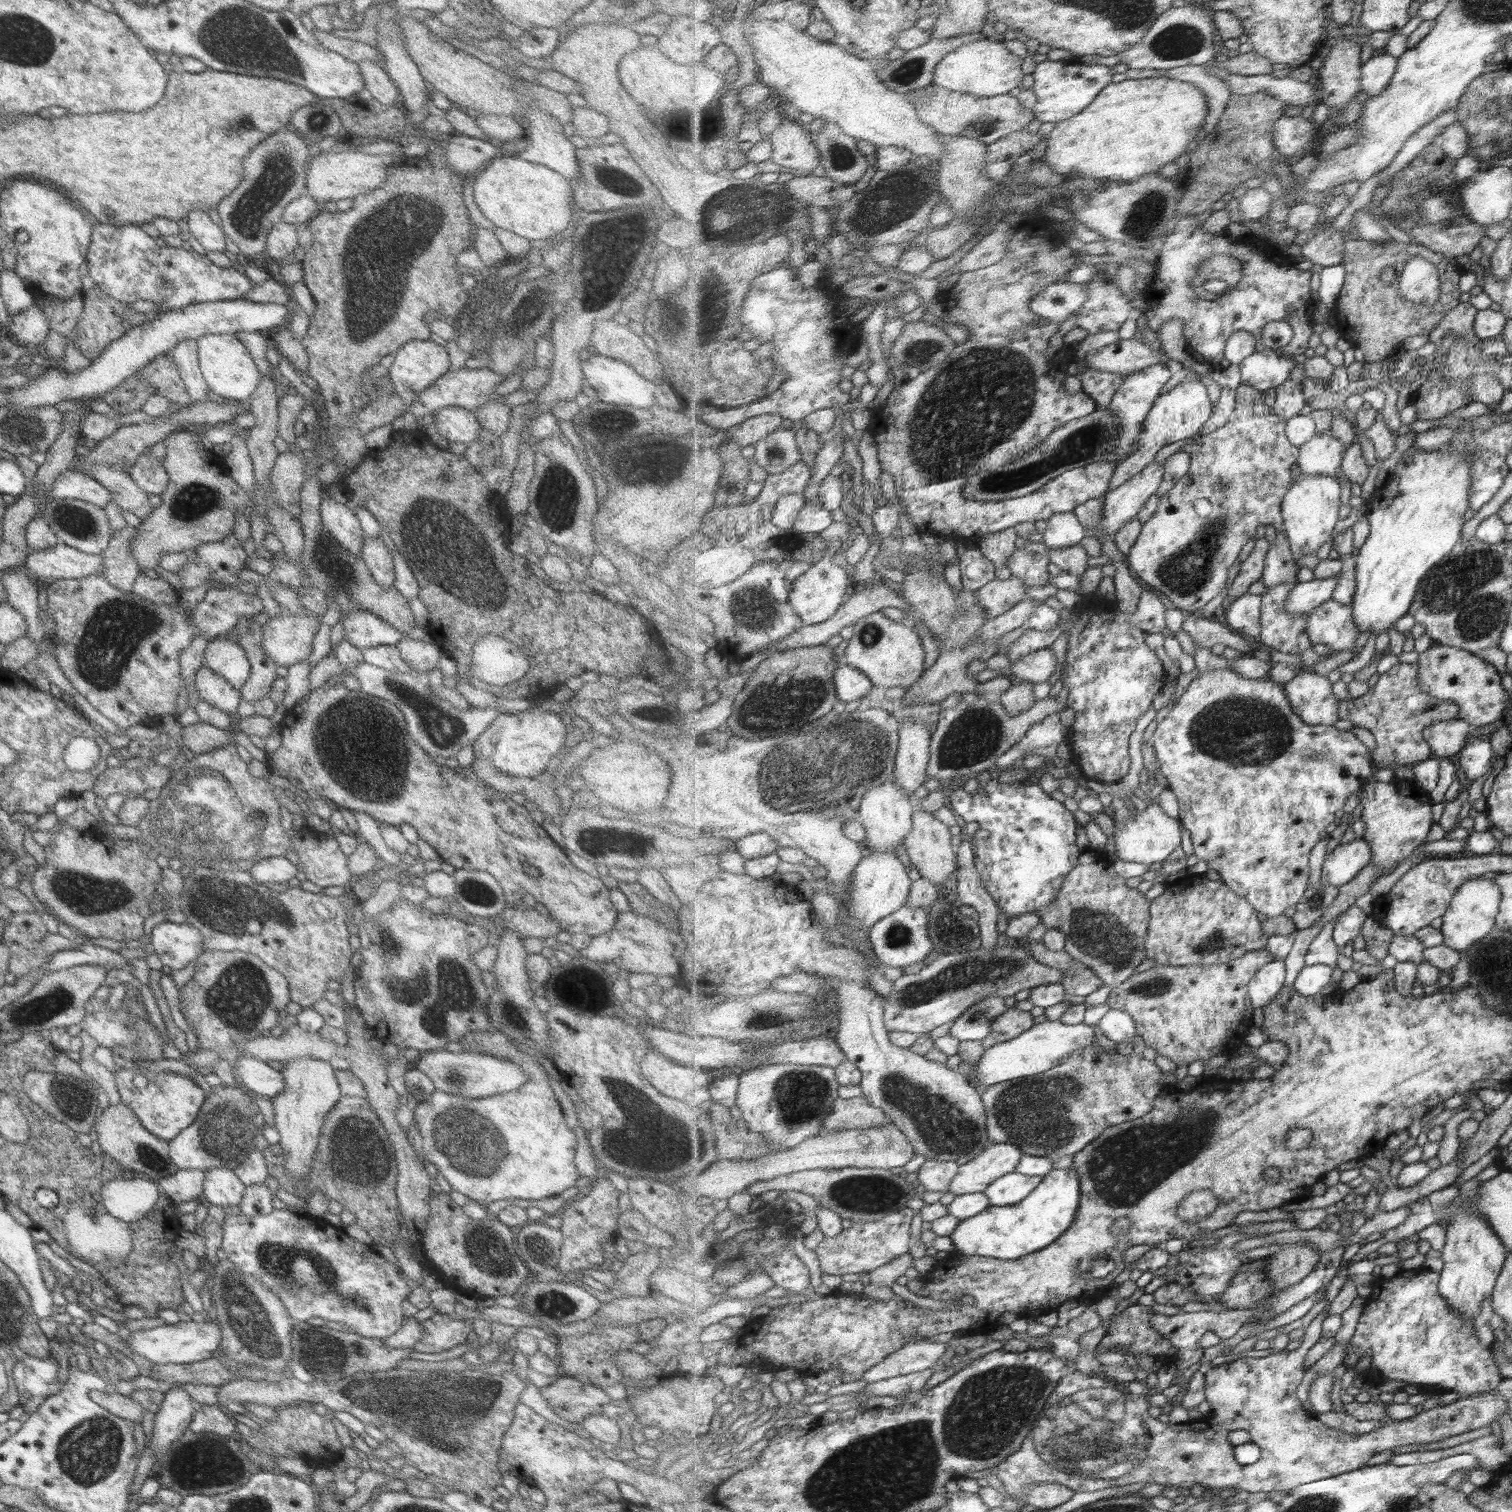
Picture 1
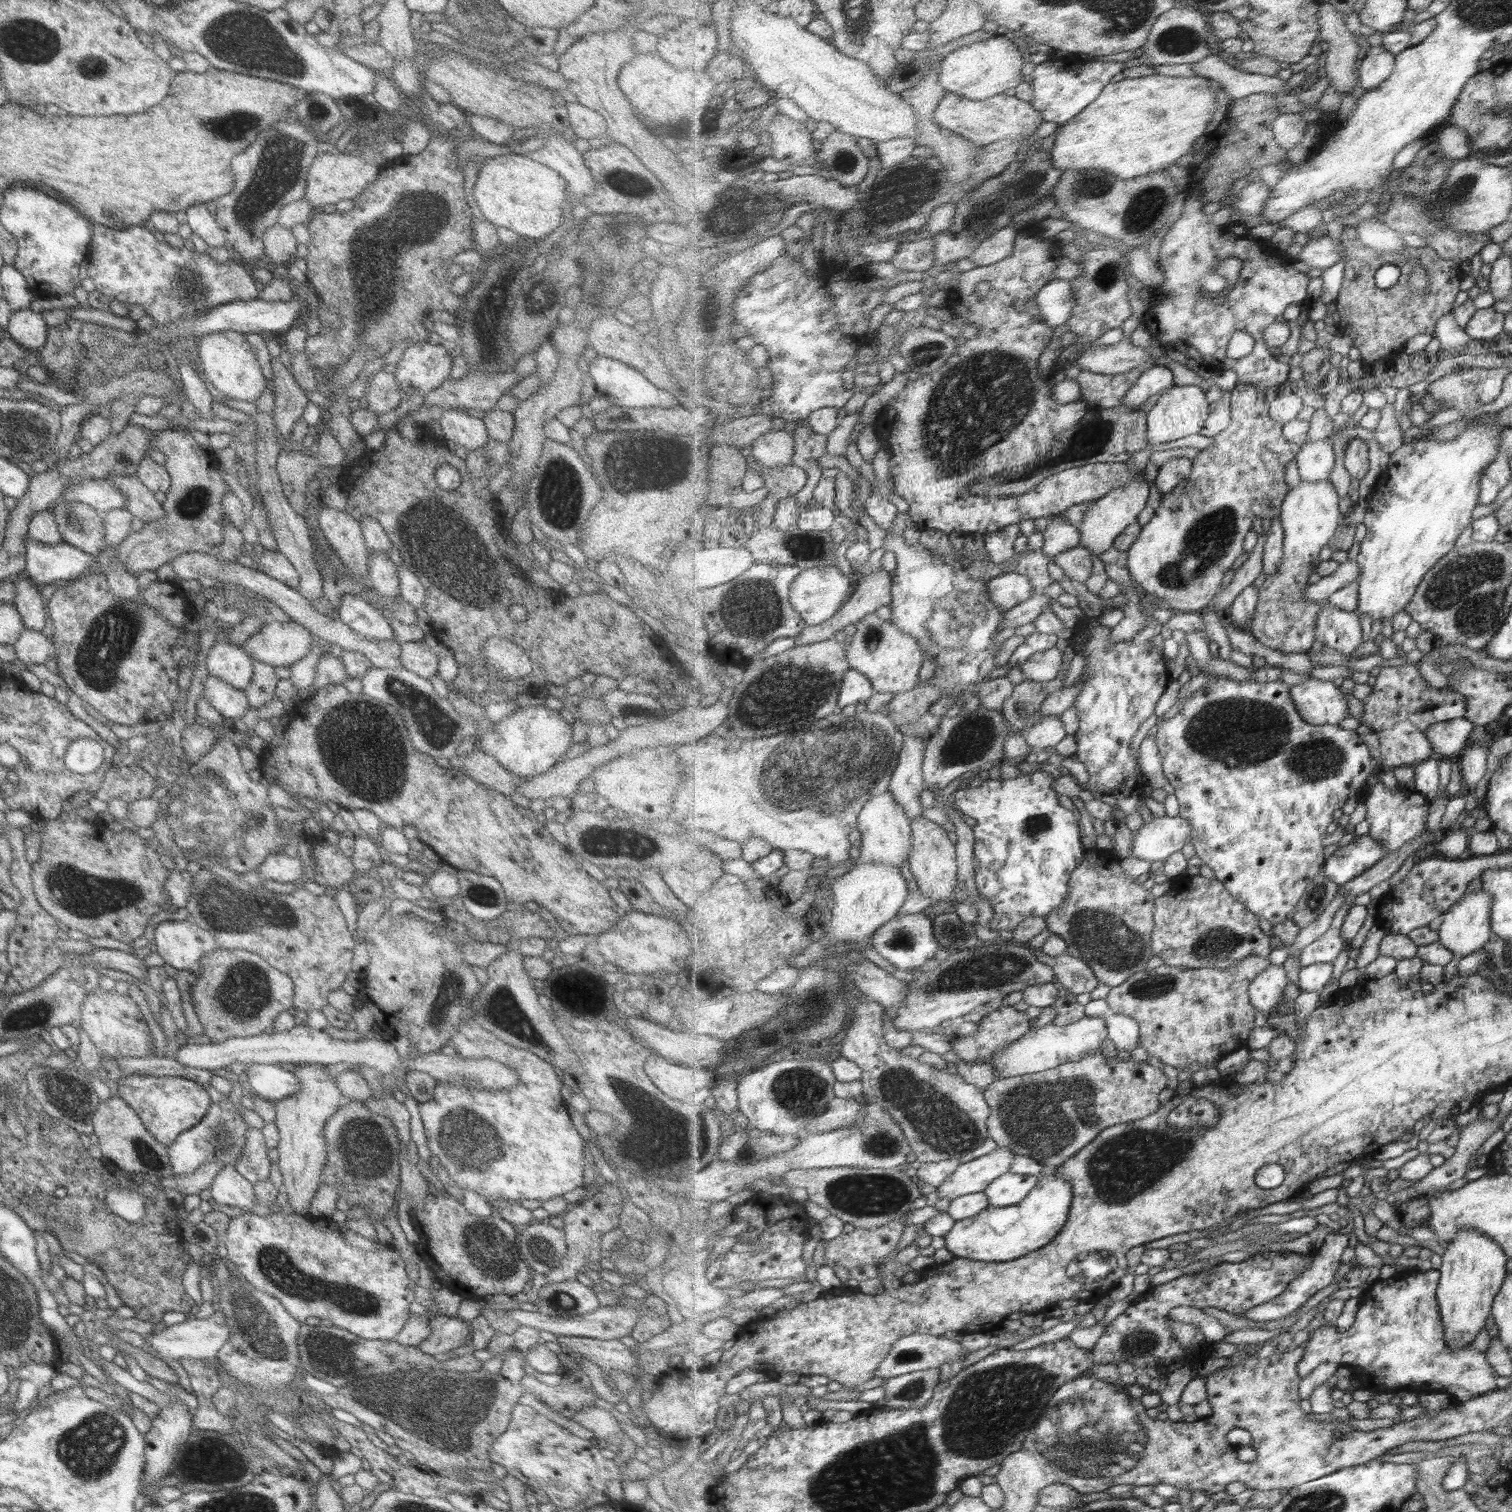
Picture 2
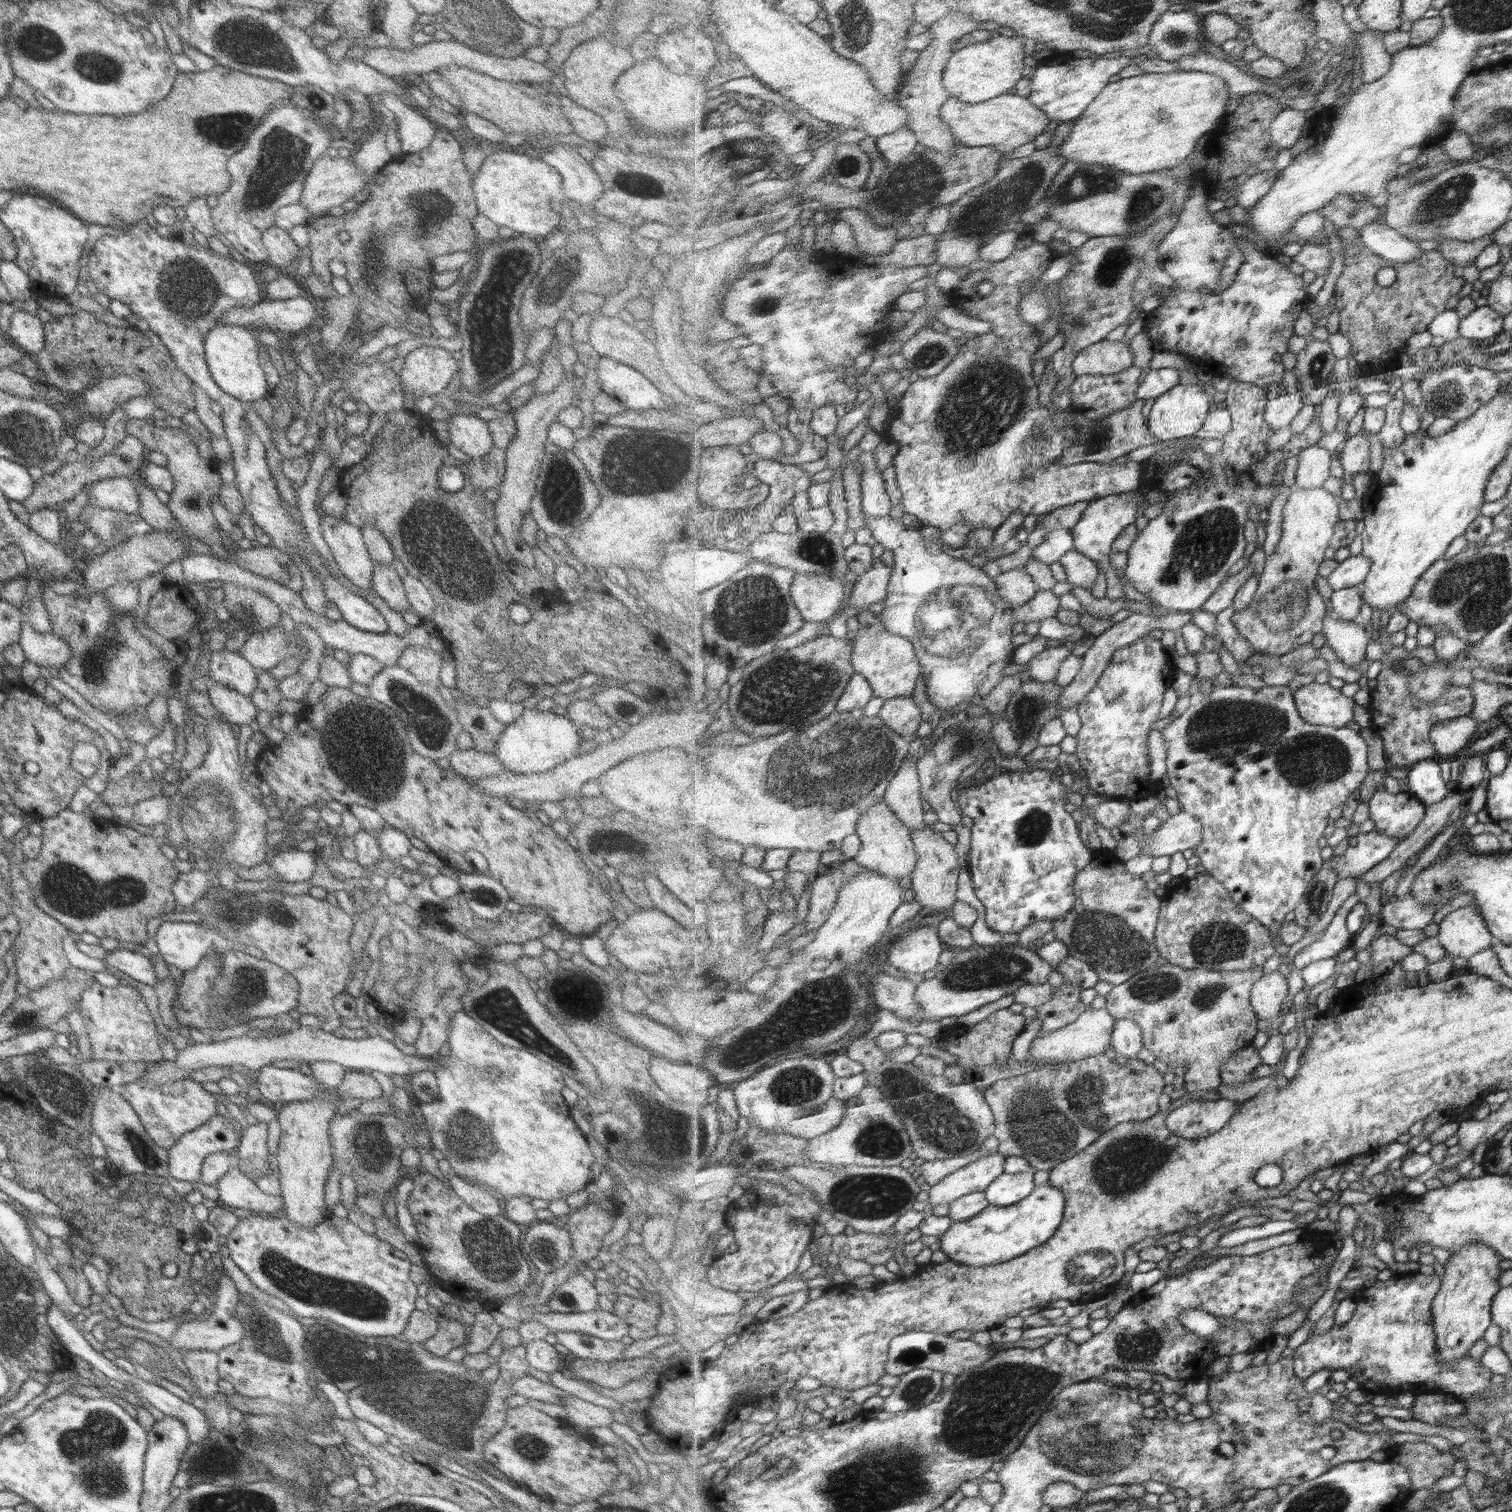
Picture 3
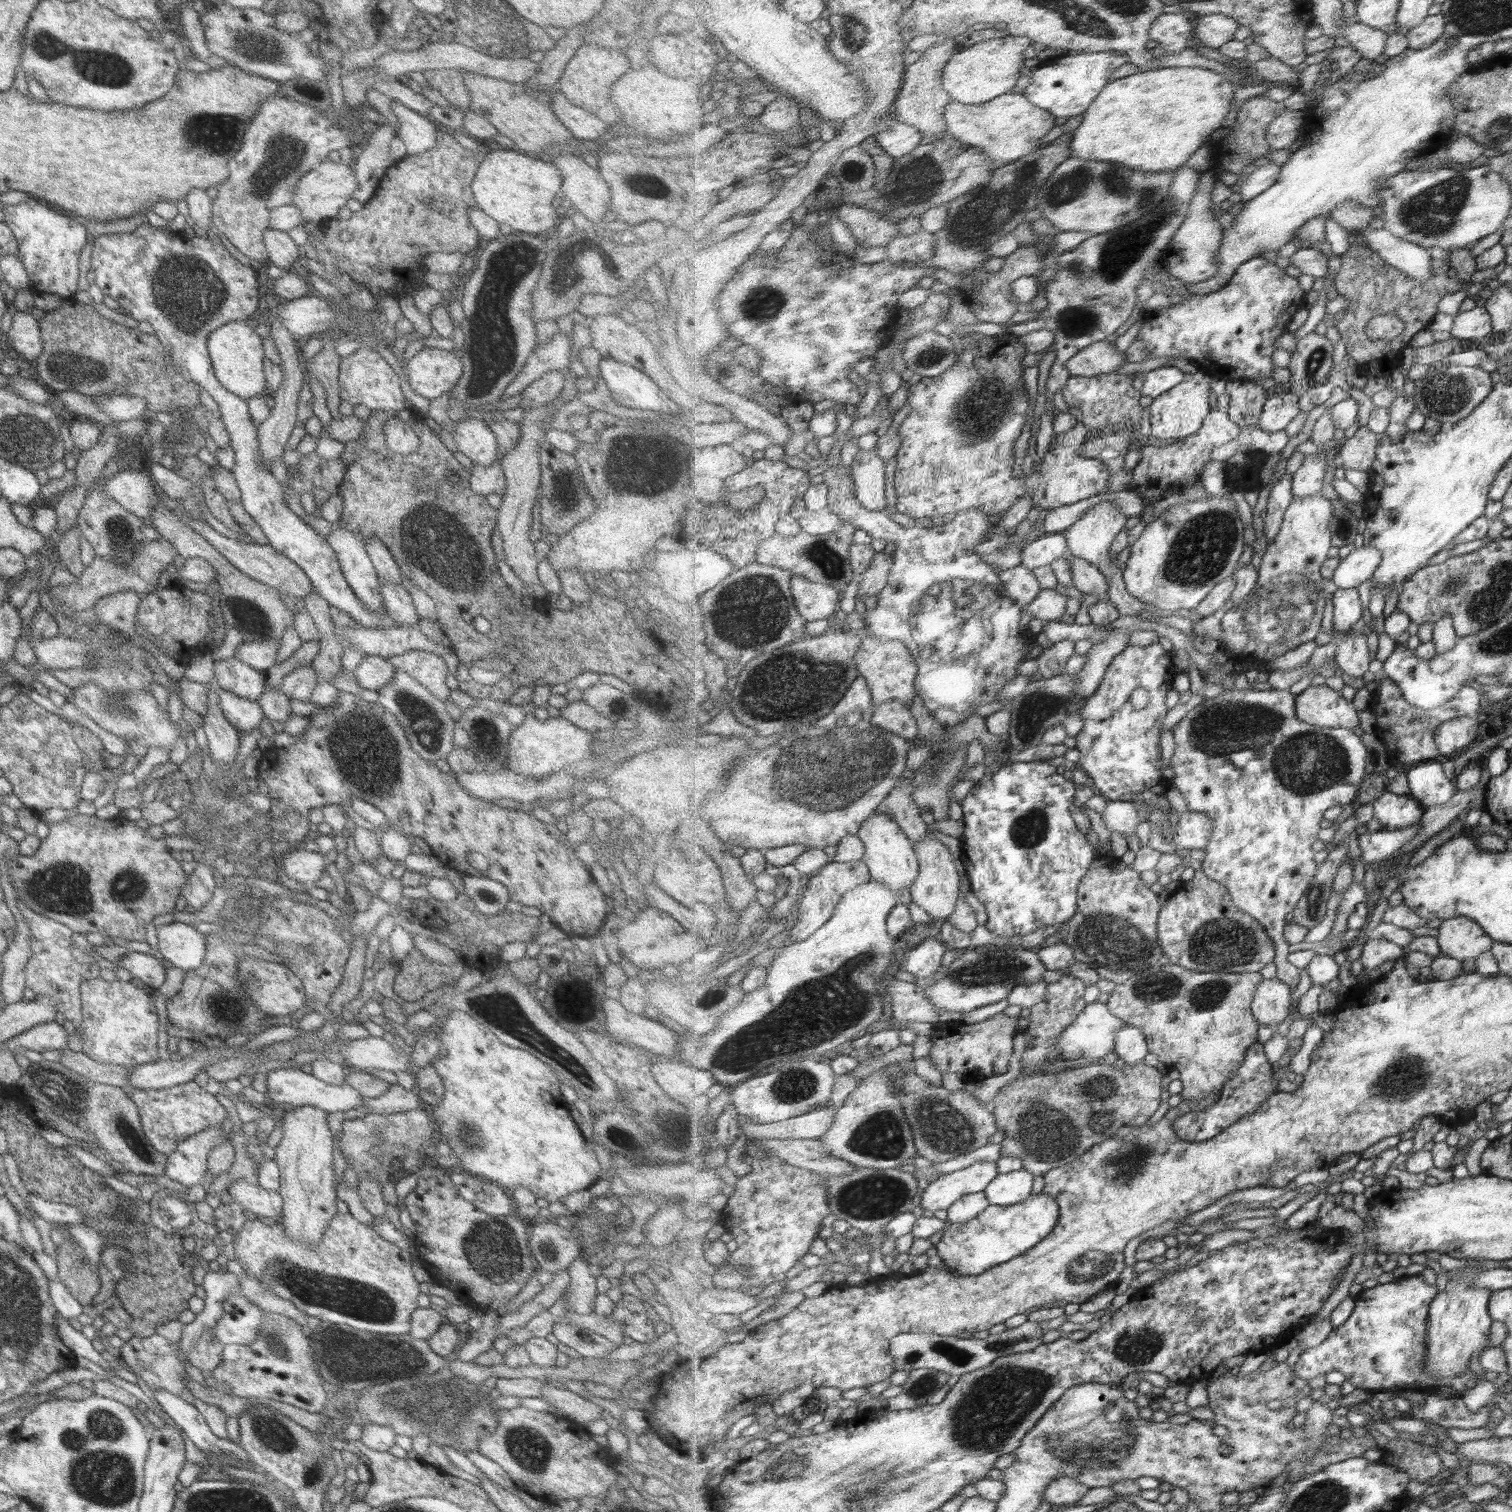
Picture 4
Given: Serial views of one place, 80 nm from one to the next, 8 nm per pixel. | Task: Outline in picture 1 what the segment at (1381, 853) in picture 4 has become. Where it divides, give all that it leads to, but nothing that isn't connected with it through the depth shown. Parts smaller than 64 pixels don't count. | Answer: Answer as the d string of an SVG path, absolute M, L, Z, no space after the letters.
M1367 839L1339 843L1324 862L1325 879L1329 884L1342 887L1371 865L1373 860L1374 850Z

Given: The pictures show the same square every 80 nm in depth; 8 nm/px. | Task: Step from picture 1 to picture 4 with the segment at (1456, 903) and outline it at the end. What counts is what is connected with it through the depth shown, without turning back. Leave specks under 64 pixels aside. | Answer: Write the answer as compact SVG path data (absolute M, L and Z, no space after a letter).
M1464 916L1442 921L1436 937L1442 956L1459 961L1476 960L1490 952L1495 941L1478 922Z

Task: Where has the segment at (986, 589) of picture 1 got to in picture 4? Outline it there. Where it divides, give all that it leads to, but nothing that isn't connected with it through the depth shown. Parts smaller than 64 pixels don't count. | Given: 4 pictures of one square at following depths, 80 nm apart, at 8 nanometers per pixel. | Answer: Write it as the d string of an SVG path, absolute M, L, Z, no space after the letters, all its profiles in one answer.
M1022 564L1000 572L1006 594L1023 608L1031 604L1042 591L1037 575Z

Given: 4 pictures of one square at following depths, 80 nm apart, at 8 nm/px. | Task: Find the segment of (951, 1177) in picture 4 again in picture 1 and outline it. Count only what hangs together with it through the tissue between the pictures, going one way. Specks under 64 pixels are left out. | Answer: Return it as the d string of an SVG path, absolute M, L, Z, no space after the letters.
M997 1144L989 1146L982 1154L976 1156L975 1159L968 1161L967 1164L960 1166L959 1174L950 1182L951 1188L949 1192L956 1196L985 1193L987 1188L1002 1178L1006 1174L1016 1172L1019 1166L1023 1152L1014 1144Z

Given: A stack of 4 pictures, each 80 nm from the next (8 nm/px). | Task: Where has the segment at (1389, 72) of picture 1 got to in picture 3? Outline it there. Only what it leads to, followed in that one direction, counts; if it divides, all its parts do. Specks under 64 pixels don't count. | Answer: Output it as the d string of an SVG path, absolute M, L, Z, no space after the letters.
M1371 29L1356 33L1354 43L1362 60L1362 80L1365 83L1375 82L1391 70L1393 54L1386 49L1385 35Z

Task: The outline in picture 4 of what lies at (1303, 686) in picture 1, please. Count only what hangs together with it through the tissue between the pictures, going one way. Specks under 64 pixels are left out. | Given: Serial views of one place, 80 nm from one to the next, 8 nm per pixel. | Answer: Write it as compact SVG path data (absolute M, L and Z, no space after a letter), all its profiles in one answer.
M1311 686L1311 688L1305 690L1305 693L1301 693L1295 698L1298 718L1302 719L1305 723L1329 729L1352 729L1360 727L1362 720L1359 718L1359 710L1355 707L1352 700L1343 698L1340 691L1337 692L1337 690L1329 688L1329 686Z

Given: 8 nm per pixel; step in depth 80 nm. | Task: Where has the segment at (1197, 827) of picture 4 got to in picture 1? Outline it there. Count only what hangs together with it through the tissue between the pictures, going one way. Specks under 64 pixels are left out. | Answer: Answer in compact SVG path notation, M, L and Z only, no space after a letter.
M1157 802L1148 804L1142 812L1136 812L1134 817L1124 822L1123 827L1116 829L1115 821L1113 824L1113 836L1116 844L1117 858L1129 862L1141 864L1155 864L1155 862L1163 862L1167 860L1183 842L1183 828L1179 819L1171 818L1163 812L1163 808L1159 807Z

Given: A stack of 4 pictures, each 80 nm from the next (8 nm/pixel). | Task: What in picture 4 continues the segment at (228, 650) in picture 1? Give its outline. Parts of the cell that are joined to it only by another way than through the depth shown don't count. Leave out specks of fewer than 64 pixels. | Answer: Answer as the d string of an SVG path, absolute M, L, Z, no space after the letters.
M230 657L214 661L212 670L219 689L249 701L257 701L261 697L265 675L251 669L247 663Z

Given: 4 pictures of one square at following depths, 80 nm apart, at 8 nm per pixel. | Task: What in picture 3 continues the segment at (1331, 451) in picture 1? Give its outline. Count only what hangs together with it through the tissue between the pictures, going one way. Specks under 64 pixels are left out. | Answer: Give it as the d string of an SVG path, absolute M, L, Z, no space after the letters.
M1313 445L1299 454L1295 488L1319 489L1331 476L1331 451Z

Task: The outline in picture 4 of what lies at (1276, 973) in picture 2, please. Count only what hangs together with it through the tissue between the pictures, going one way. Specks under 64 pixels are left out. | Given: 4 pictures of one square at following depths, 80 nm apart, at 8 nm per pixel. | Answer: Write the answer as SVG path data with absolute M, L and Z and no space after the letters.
M1277 976L1265 979L1257 989L1252 1004L1255 1018L1260 1024L1276 1027L1289 1016L1291 1006L1291 986Z

